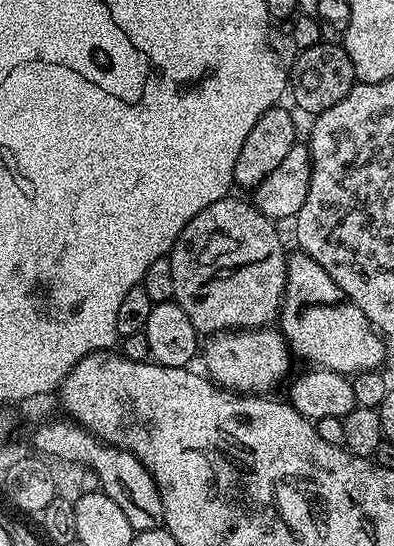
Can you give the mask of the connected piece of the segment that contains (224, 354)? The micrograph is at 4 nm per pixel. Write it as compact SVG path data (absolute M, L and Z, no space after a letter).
M277 329L227 330L213 335L207 342L210 343L204 346L205 373L223 390L247 396L266 396L274 392L282 381L287 381L292 351Z

